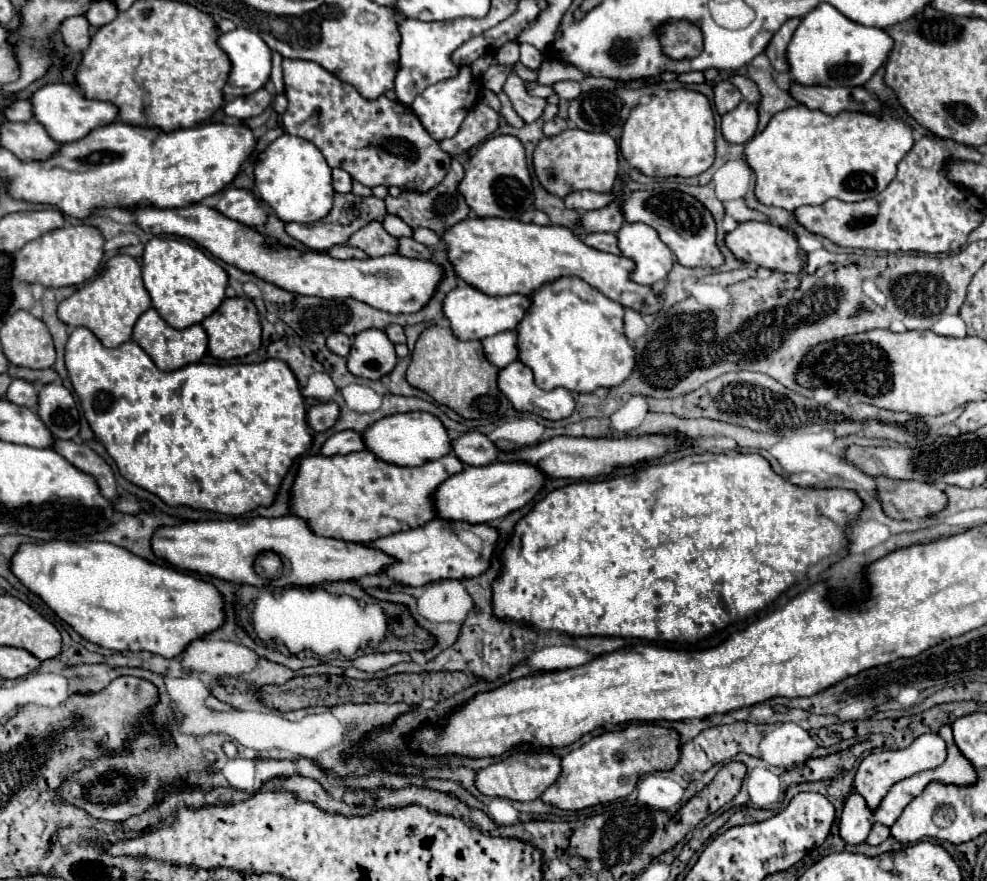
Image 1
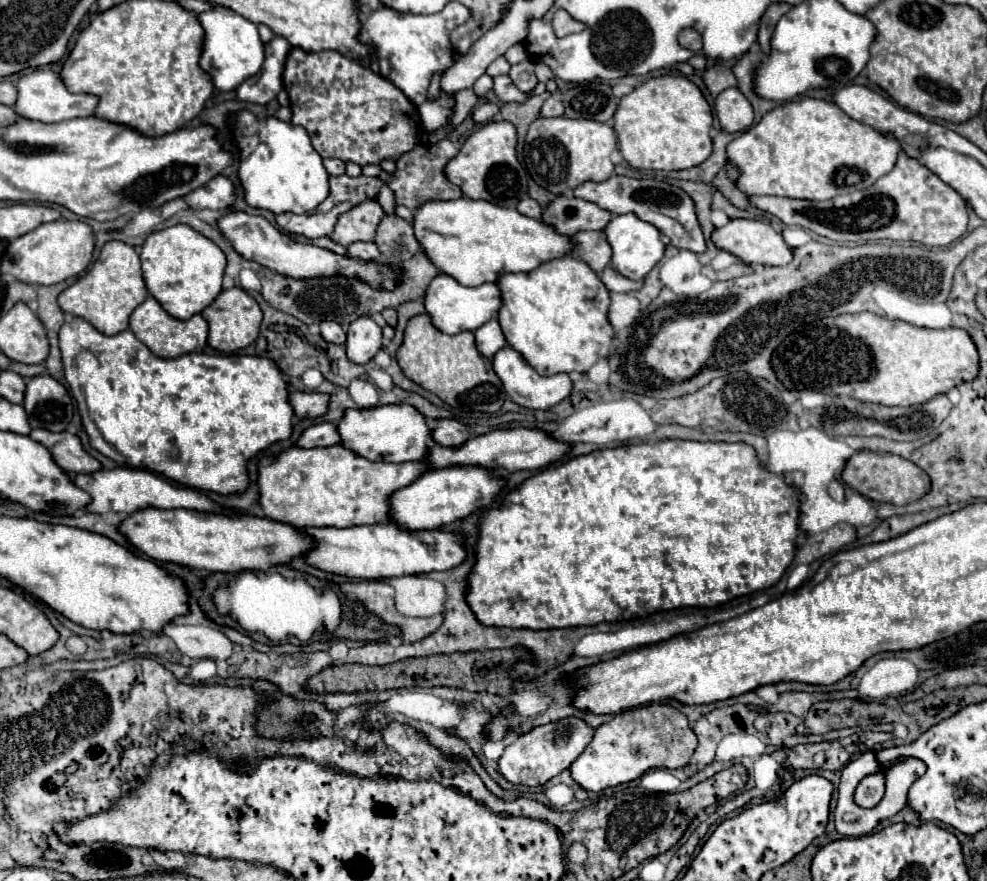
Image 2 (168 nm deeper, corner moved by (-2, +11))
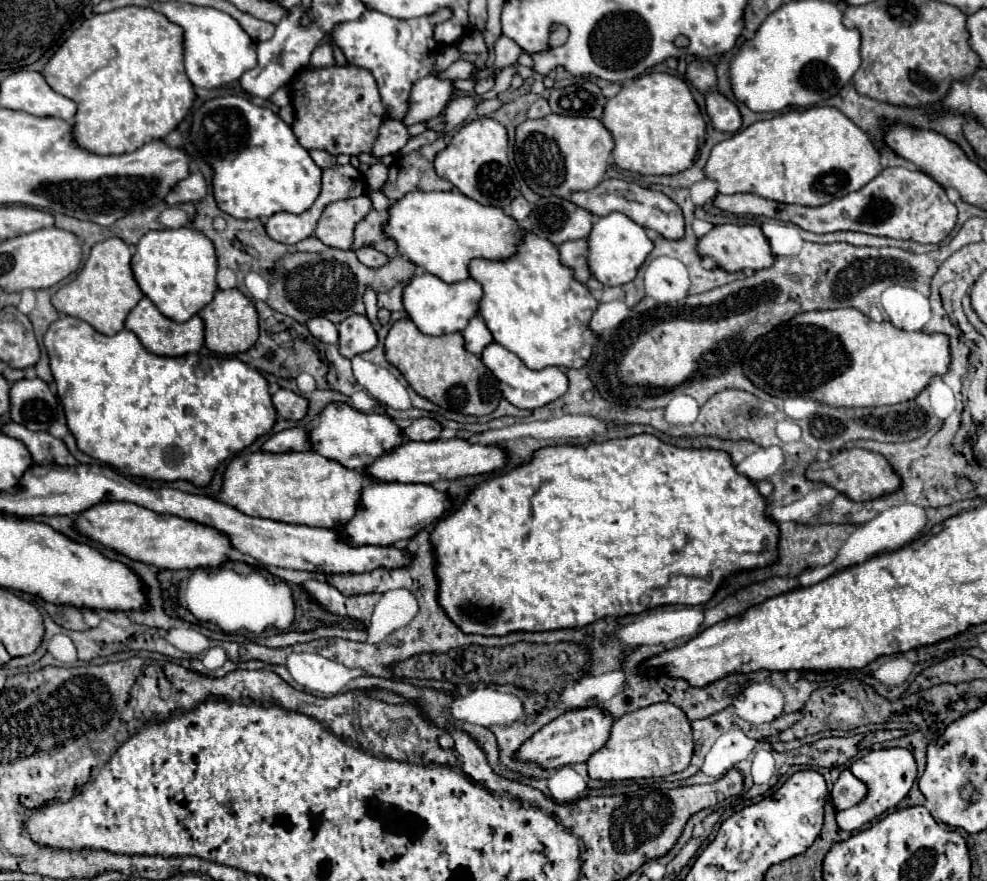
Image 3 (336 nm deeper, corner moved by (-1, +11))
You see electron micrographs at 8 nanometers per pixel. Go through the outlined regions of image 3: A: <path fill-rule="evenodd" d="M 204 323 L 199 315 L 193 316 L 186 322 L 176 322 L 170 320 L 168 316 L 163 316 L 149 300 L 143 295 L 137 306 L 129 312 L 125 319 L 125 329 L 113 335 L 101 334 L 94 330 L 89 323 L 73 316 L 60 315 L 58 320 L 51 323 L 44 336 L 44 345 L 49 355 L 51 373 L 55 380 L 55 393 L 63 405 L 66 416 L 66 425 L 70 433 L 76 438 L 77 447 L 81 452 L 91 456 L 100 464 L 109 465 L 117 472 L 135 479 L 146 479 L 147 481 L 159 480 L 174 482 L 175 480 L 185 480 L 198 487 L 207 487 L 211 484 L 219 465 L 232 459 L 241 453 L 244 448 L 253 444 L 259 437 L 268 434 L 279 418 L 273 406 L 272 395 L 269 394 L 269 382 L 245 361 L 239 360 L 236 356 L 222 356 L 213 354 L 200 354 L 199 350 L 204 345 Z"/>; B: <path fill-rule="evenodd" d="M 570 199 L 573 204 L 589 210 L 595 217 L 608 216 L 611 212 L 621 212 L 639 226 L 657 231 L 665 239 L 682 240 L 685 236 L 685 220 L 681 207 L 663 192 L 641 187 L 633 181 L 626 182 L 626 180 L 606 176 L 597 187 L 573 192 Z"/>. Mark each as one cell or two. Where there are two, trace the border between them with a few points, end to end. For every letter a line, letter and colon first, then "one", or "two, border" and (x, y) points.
A: two, border (125, 329), (129, 329), (145, 348), (158, 355), (178, 356), (191, 352), (198, 353)
B: one

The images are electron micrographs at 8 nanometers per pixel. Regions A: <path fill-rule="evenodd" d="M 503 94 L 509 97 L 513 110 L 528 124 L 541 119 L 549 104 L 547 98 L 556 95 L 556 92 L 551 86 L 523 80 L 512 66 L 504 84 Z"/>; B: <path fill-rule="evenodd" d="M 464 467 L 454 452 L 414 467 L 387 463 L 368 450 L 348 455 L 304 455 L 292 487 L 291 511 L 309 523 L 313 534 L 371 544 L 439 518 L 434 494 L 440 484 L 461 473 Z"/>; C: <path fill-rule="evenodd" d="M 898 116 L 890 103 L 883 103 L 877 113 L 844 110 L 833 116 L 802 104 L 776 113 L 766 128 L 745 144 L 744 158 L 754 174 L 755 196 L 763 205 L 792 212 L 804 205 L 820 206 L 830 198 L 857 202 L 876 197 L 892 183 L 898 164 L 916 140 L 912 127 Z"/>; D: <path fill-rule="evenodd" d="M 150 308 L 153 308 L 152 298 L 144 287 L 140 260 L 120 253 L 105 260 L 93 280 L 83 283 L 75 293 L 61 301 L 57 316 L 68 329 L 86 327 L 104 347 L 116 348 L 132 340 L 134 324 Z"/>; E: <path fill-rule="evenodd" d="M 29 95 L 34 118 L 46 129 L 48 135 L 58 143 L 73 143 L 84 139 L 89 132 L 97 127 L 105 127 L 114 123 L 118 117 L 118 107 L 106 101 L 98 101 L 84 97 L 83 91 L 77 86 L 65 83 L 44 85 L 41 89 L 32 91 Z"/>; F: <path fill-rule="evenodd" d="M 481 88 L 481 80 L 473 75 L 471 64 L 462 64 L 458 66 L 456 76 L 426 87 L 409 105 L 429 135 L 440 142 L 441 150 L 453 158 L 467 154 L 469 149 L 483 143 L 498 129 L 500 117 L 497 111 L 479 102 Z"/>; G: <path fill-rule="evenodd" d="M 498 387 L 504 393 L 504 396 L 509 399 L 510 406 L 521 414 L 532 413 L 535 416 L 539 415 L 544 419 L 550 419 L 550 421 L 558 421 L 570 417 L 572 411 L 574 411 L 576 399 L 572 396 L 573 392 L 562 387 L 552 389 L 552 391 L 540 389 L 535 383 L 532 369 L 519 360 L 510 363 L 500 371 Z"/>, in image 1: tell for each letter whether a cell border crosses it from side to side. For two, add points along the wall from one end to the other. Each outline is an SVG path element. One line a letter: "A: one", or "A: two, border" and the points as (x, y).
A: two, border (526, 81), (524, 83), (525, 87), (531, 94), (546, 98)
B: one
C: one
D: one
E: one
F: two, border (478, 101), (467, 113), (455, 134), (439, 141)
G: one

